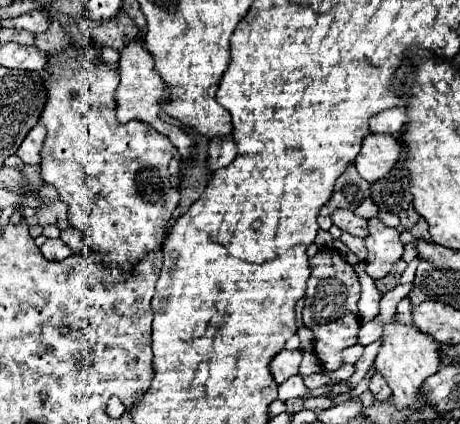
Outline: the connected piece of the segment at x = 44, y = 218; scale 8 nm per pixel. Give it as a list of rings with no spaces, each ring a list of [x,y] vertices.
[[[55,201],[55,203],[45,203],[41,209],[37,209],[37,217],[39,217],[39,225],[57,225],[61,231],[69,229],[69,219],[67,219],[67,207],[63,205],[63,201]]]

